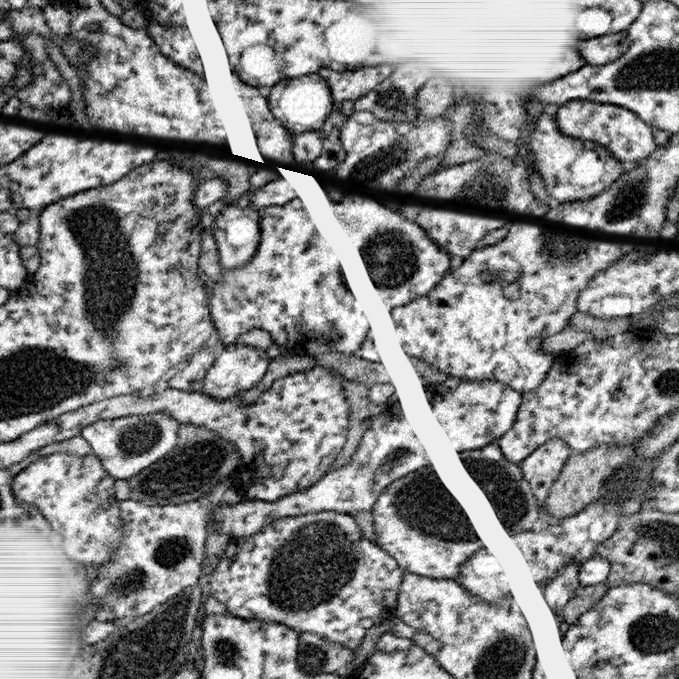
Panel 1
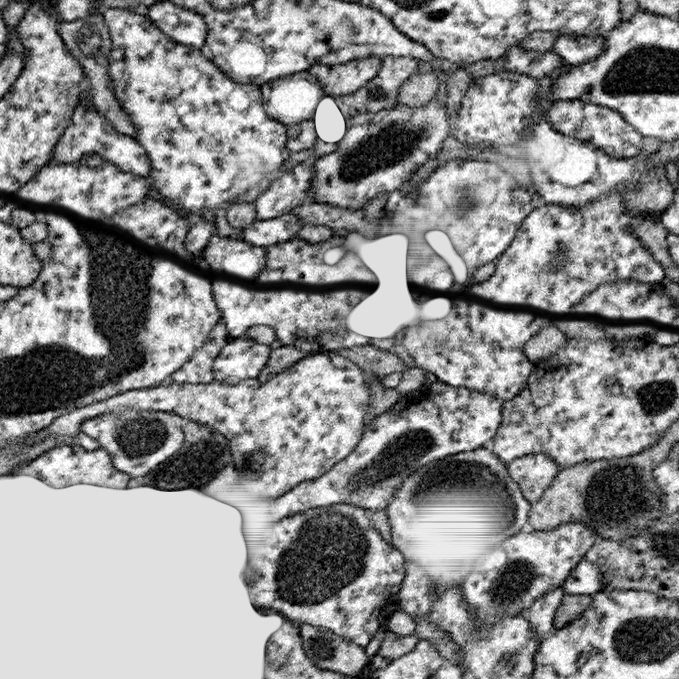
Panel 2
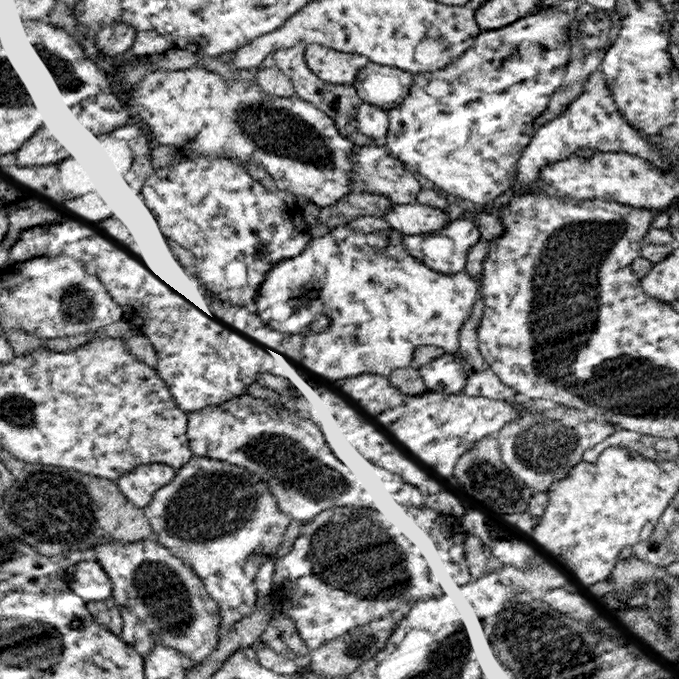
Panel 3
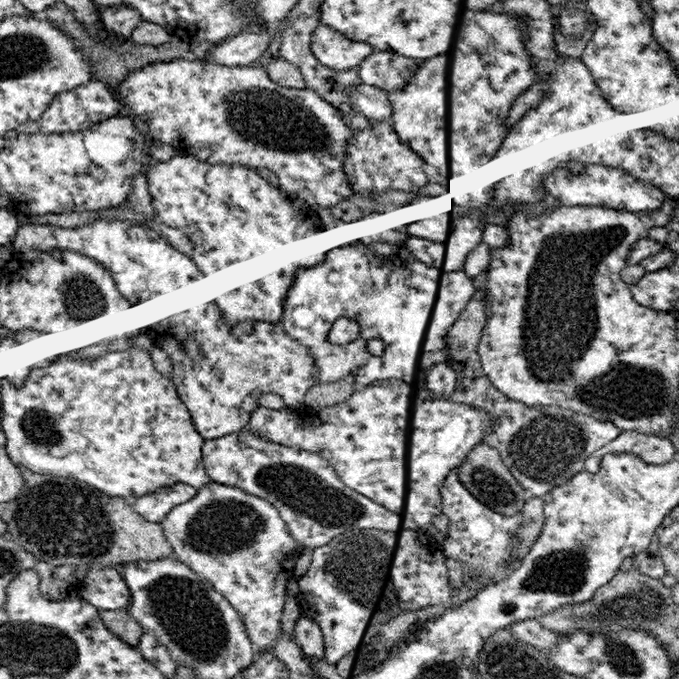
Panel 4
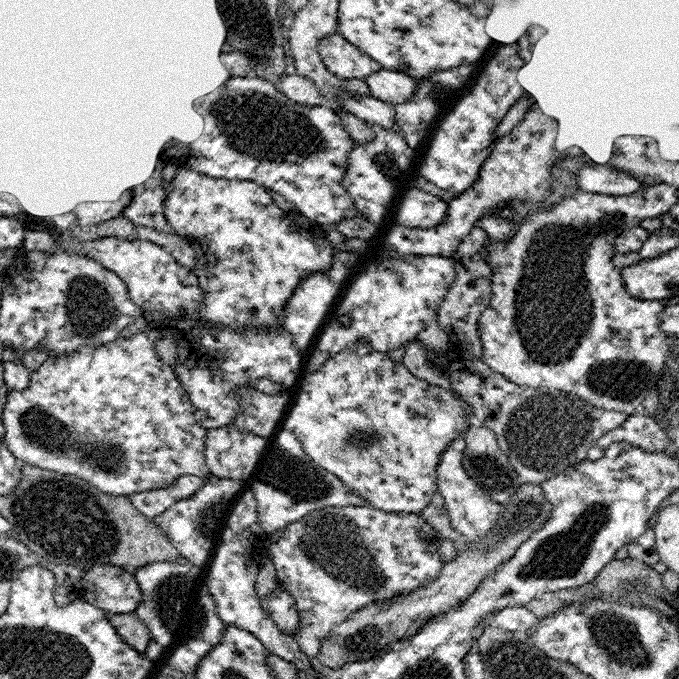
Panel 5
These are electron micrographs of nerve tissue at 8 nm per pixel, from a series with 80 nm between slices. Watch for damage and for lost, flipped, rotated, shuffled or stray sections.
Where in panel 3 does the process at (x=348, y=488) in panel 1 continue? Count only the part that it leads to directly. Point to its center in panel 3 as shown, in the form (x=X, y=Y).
(x=292, y=454)

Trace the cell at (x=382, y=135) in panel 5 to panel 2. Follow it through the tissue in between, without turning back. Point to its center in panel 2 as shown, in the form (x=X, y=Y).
(x=292, y=190)

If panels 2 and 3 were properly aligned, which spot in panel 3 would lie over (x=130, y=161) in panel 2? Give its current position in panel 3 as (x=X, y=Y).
(x=549, y=147)

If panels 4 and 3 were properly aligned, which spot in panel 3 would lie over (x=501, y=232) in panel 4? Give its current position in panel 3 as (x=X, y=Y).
(x=508, y=228)

